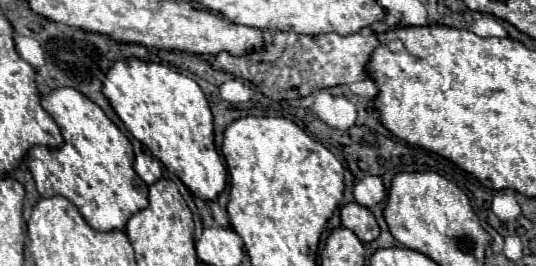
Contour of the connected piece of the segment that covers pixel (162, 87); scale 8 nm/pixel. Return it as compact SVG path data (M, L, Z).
M120 58L102 82L102 92L126 130L156 156L168 172L174 172L186 188L204 200L214 200L226 186L226 168L214 146L212 112L200 86L164 64Z

